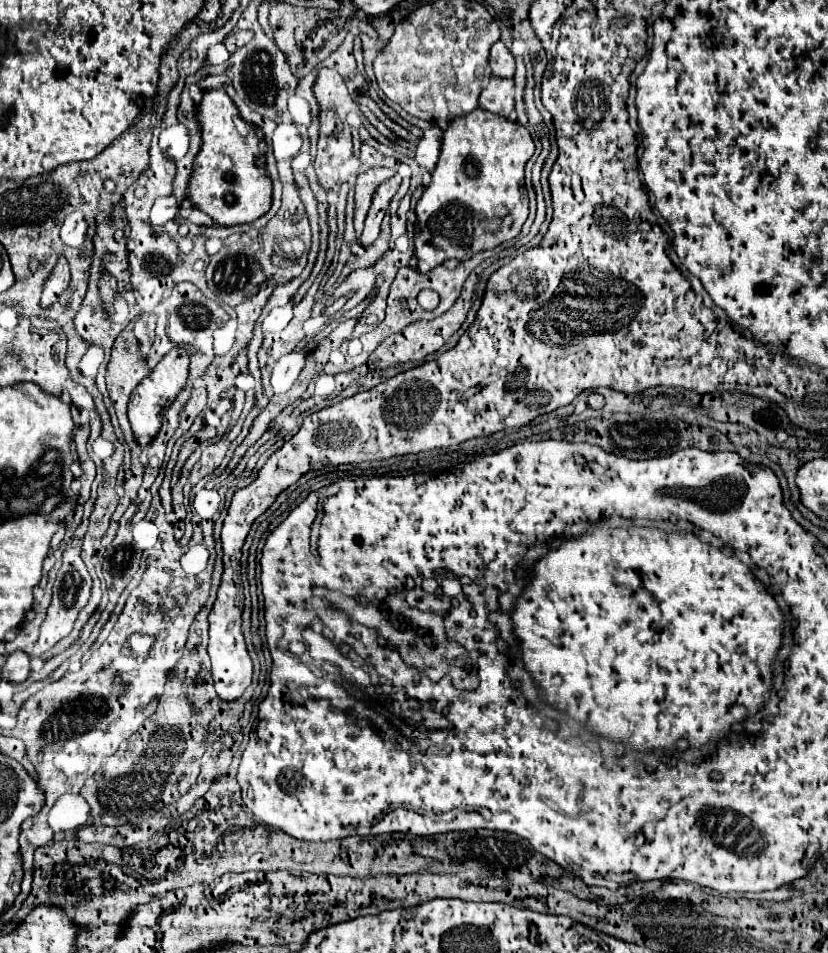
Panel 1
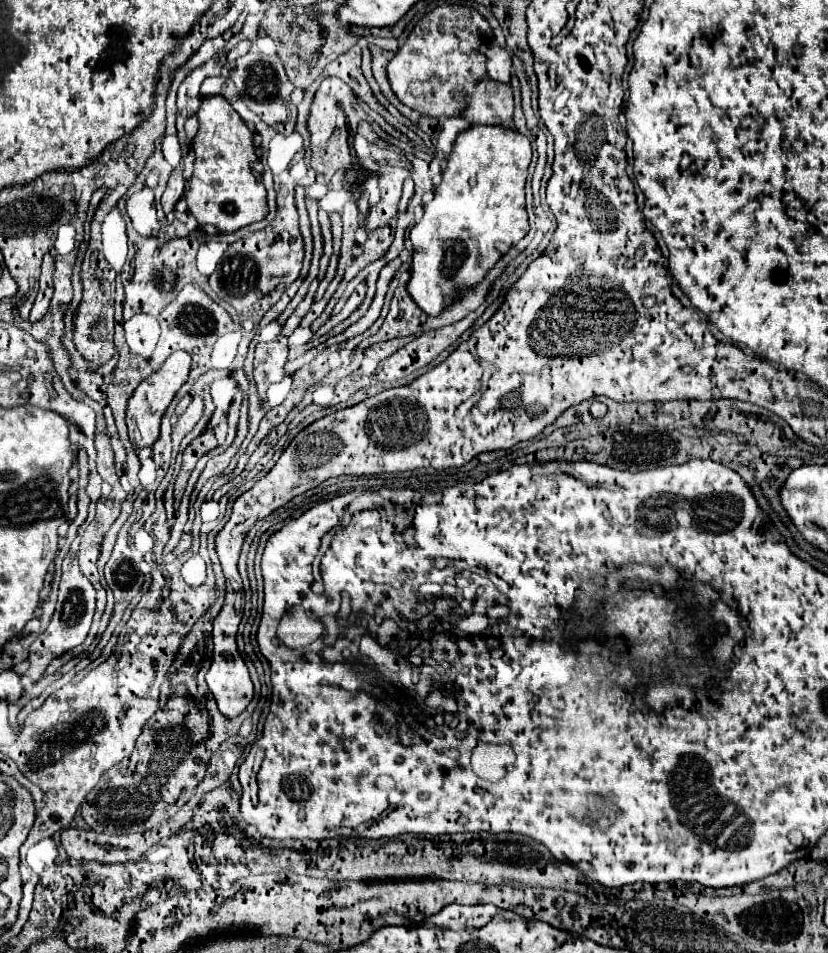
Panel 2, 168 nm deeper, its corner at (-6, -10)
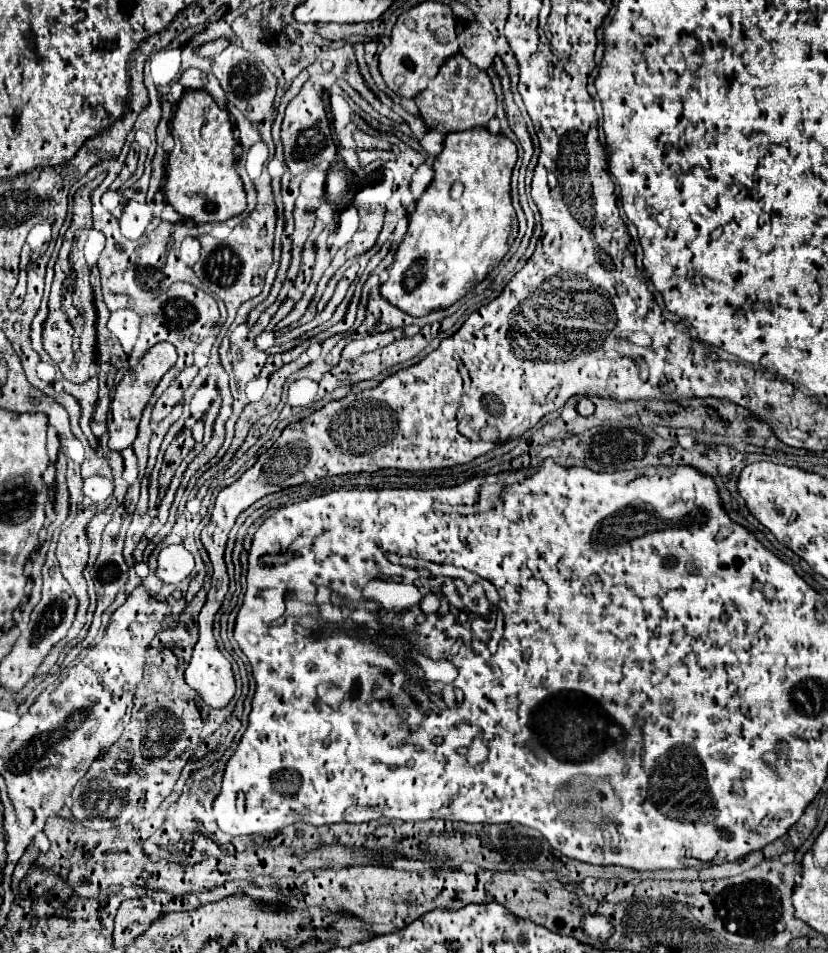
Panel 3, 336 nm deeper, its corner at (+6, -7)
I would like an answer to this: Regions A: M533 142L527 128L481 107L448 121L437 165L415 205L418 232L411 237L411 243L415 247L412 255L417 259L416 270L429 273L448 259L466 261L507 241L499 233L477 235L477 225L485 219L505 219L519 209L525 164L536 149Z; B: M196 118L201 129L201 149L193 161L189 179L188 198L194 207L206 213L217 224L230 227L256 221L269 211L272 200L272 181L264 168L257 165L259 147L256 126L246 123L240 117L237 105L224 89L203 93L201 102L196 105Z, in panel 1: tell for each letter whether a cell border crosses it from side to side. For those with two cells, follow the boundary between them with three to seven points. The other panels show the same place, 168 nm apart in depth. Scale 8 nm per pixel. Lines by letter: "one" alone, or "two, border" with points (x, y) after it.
A: one
B: one

